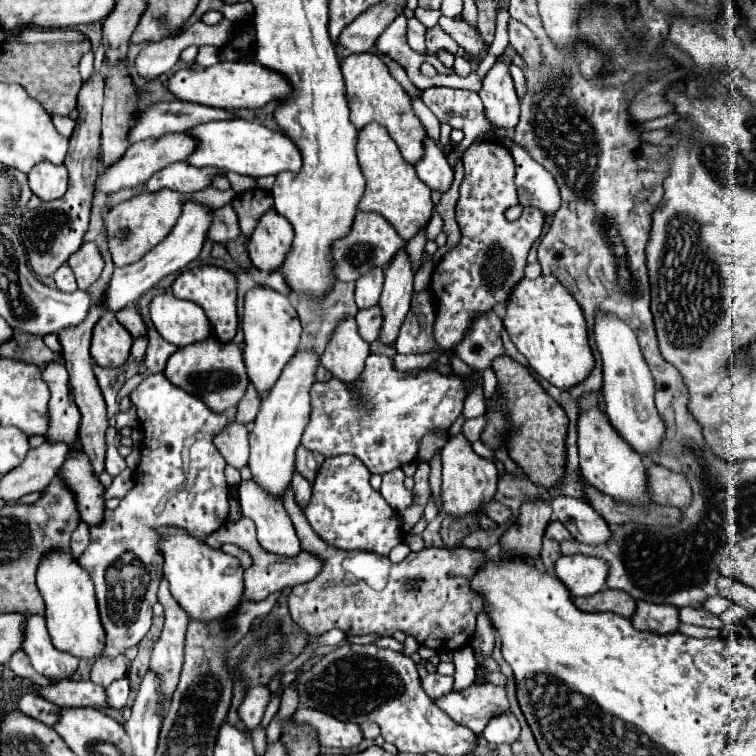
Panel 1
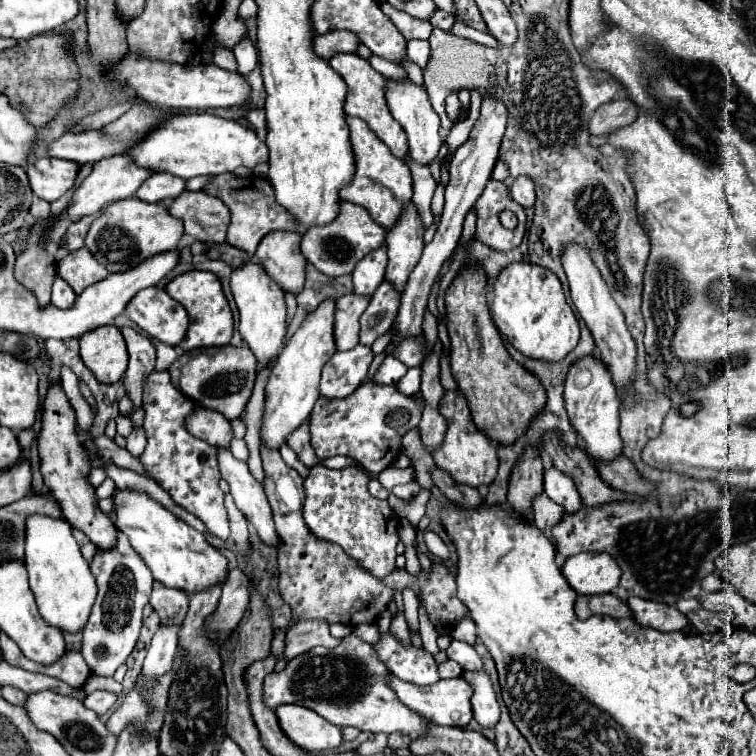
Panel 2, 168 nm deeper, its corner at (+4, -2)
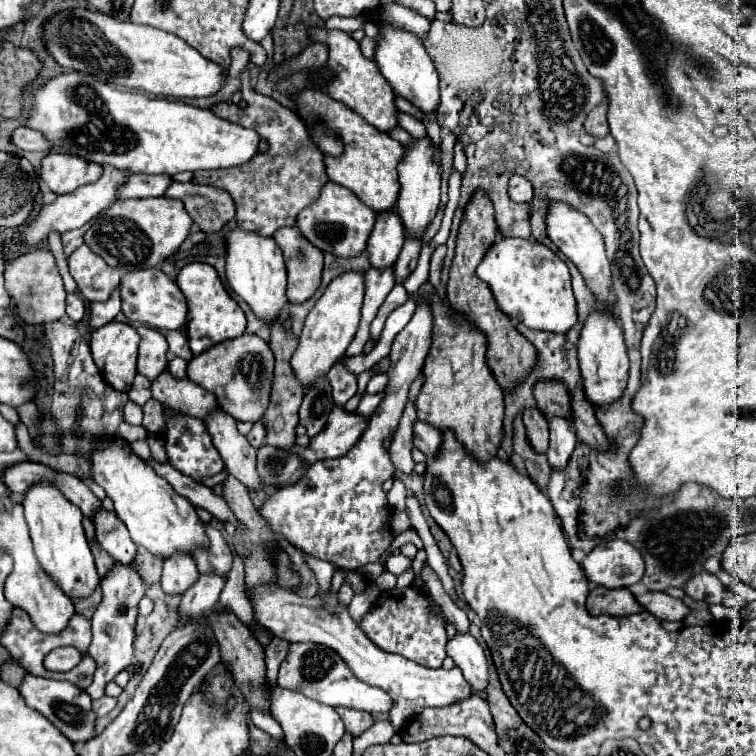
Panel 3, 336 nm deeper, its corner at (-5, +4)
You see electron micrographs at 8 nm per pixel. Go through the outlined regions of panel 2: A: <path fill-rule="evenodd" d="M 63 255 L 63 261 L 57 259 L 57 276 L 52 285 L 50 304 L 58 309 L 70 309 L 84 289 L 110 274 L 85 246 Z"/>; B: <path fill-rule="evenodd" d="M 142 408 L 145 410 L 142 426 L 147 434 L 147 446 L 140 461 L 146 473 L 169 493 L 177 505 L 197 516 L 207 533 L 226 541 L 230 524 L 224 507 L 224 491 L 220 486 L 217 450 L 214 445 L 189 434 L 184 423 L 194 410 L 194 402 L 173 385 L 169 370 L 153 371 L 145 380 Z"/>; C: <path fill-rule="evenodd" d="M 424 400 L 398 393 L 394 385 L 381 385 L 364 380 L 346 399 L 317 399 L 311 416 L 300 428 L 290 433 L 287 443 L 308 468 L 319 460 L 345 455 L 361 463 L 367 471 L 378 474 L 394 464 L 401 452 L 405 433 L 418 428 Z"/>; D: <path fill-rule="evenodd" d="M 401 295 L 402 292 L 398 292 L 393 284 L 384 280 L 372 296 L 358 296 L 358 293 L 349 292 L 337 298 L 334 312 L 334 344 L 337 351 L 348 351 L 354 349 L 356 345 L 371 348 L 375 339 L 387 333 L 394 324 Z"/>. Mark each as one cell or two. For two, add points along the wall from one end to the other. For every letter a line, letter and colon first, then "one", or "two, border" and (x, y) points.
A: two, border (57, 276), (60, 276), (77, 295)
B: one
C: two, border (309, 419), (309, 442), (318, 460)
D: two, border (372, 296), (359, 318), (360, 344)

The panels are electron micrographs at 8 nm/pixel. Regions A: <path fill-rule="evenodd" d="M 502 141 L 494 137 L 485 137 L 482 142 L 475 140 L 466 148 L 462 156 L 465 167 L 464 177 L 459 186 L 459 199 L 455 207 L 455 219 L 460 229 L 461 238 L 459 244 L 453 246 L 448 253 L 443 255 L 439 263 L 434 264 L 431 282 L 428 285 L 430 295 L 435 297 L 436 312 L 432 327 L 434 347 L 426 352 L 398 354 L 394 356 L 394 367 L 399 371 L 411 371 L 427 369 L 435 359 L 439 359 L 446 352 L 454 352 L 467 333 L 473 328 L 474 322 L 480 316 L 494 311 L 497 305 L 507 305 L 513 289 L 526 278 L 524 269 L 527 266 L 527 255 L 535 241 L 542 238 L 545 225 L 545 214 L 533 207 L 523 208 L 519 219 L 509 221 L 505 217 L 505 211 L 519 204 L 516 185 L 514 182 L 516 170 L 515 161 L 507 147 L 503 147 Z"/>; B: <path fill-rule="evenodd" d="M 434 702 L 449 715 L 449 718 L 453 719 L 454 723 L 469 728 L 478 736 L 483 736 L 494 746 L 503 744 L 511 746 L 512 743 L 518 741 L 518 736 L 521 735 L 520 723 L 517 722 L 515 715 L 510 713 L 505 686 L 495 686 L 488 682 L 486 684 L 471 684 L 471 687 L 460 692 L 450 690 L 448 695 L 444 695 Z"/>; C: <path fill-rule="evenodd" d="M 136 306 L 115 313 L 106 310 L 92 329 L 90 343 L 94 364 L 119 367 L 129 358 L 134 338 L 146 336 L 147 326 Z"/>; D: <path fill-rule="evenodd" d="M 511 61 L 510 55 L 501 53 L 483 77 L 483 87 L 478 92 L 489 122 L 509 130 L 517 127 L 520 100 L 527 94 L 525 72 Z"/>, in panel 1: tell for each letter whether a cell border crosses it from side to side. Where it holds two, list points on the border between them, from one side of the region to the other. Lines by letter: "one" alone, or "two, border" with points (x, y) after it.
A: one
B: two, border (509, 712), (502, 712), (494, 716), (484, 726), (482, 735)
C: two, border (115, 313), (114, 316), (133, 338)
D: two, border (511, 63), (508, 70), (512, 78), (514, 91), (520, 99)

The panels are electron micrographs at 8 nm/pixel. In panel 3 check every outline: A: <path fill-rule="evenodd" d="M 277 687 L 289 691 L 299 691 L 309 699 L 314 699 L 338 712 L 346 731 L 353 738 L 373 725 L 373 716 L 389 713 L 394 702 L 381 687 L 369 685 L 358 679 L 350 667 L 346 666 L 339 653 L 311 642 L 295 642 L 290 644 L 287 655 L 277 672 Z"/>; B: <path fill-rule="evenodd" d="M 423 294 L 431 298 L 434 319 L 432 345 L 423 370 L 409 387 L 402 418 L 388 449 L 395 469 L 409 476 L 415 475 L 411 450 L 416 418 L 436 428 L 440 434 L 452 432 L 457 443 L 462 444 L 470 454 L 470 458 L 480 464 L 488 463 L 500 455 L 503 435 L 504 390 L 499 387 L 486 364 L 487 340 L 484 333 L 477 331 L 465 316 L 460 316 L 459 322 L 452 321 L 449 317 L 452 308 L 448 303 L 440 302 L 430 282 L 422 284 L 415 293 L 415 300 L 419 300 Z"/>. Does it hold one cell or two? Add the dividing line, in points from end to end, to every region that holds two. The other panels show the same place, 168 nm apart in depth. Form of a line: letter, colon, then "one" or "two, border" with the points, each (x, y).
A: two, border (335, 708), (343, 706), (348, 709), (363, 710), (372, 716)
B: two, border (423, 371), (424, 378), (414, 402), (417, 417)

